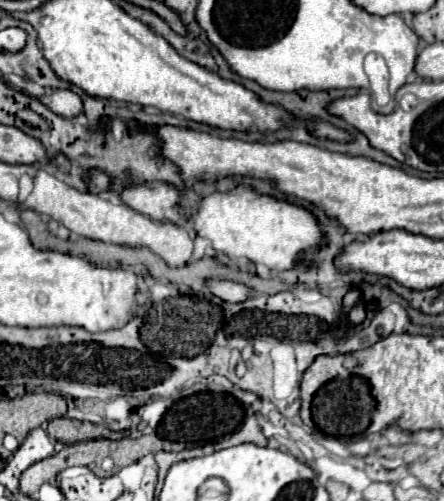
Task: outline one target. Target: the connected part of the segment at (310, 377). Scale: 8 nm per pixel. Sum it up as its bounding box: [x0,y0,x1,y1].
[300,356,348,406]

